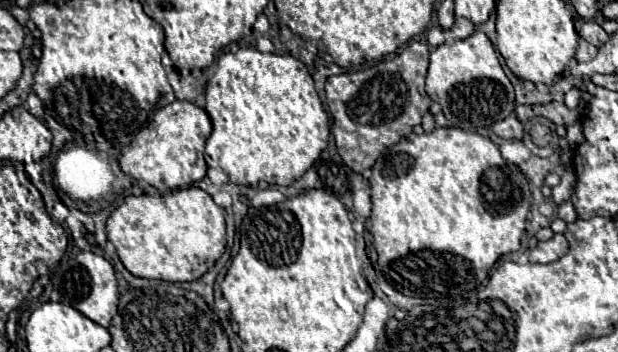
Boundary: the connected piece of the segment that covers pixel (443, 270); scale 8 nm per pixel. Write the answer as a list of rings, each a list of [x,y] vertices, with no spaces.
[[[436,128],[430,134],[410,134],[390,150],[386,150],[376,164],[372,166],[372,176],[370,176],[370,188],[372,188],[372,216],[368,222],[368,230],[374,236],[374,248],[378,252],[378,264],[380,270],[390,286],[394,286],[398,292],[406,296],[416,296],[416,298],[432,298],[432,300],[442,300],[442,302],[462,302],[466,300],[476,288],[486,280],[490,268],[494,262],[508,254],[516,252],[520,248],[520,238],[526,228],[526,214],[530,210],[530,190],[528,190],[528,180],[520,172],[518,166],[510,164],[500,156],[498,146],[480,134],[474,132],[464,132],[460,128]]]

